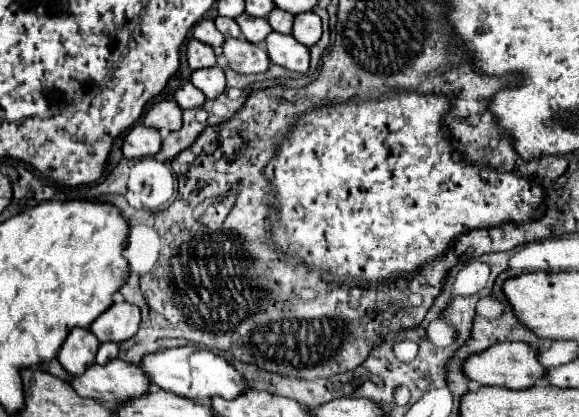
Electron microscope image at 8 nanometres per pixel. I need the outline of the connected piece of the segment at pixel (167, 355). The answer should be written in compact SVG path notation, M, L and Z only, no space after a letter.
M183 346L183 348L171 348L165 352L147 354L141 366L153 386L191 400L211 400L215 396L235 398L249 388L247 380L243 380L243 376L225 358L195 346Z

